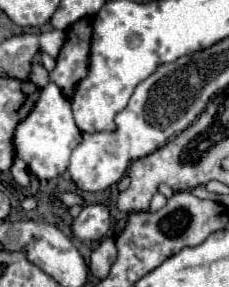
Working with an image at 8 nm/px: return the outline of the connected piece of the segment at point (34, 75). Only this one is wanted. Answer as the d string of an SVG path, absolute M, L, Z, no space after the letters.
M33 63L29 79L31 79L31 81L37 85L37 87L41 87L41 89L49 85L49 73L45 71L45 67L43 67L41 63Z

